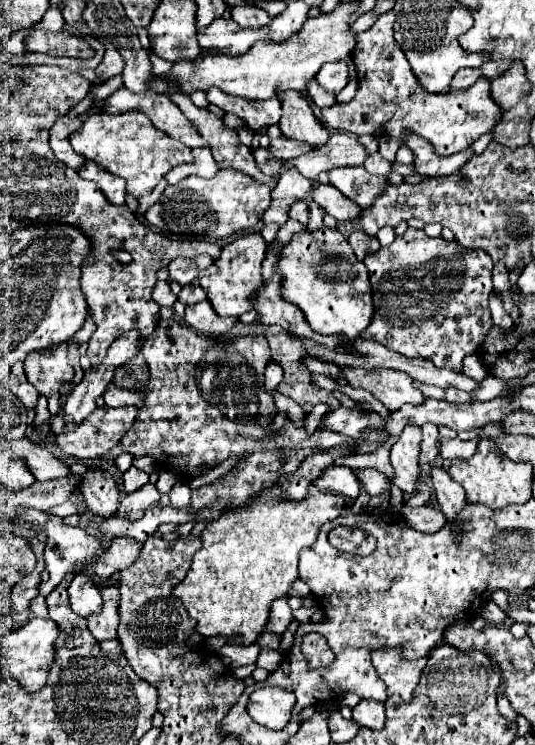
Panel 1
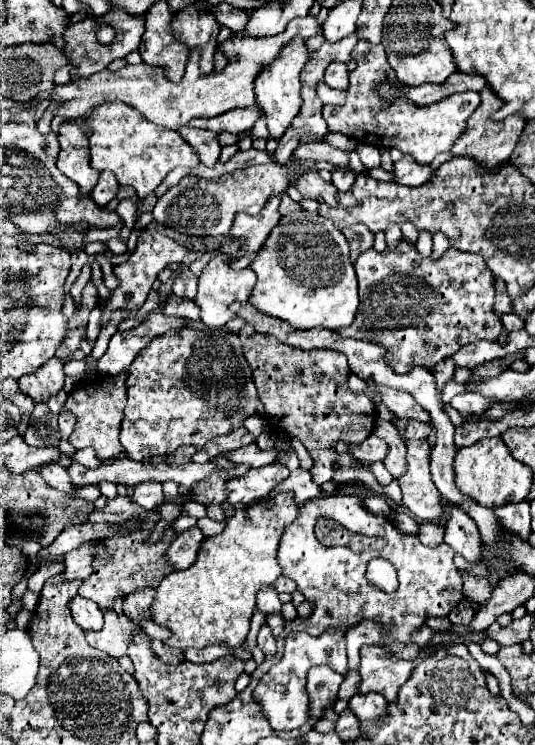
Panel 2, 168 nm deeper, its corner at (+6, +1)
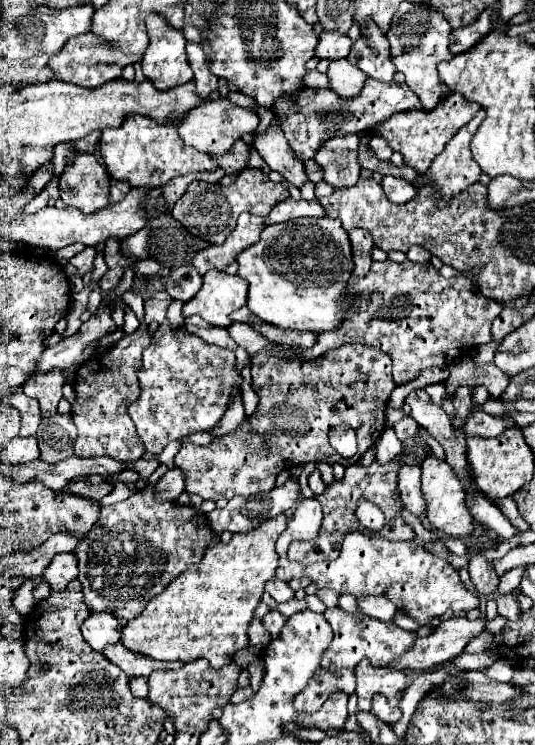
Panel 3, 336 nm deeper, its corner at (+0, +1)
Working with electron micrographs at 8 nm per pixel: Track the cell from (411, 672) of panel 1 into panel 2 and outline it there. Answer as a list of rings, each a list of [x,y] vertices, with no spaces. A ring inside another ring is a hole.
[[[363,646],[359,662],[361,682],[357,686],[357,692],[379,692],[385,696],[387,702],[395,702],[399,688],[409,680],[411,672],[413,662],[393,662],[383,648]]]

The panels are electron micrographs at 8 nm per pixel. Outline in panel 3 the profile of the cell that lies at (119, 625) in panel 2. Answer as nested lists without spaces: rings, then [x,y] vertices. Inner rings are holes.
[[[117,642],[117,644],[109,644],[103,654],[113,662],[117,664],[129,678],[133,676],[149,676],[153,670],[175,670],[175,668],[181,668],[183,662],[159,662],[159,660],[153,660],[149,656],[143,656],[143,654],[137,654],[129,648],[123,646],[123,642]]]

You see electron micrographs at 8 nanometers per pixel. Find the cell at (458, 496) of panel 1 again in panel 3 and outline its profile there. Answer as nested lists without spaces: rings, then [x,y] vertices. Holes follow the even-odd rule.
[[[475,554],[469,558],[469,576],[471,582],[477,586],[481,596],[491,596],[491,592],[497,588],[499,576],[493,570],[493,562],[487,560],[483,554]]]

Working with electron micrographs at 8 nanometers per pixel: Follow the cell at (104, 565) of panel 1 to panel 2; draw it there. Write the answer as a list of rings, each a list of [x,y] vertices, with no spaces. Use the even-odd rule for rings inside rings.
[[[83,544],[77,550],[71,550],[69,554],[65,554],[65,570],[63,570],[63,580],[83,580],[91,574],[91,562],[95,556],[95,546],[93,544]]]

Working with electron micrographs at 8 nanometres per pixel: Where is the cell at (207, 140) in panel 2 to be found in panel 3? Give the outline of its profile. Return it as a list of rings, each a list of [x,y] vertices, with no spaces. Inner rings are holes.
[[[239,138],[235,140],[235,144],[227,154],[213,158],[217,158],[217,166],[223,168],[225,174],[233,174],[233,172],[241,172],[247,166],[247,156],[249,156],[249,146]]]

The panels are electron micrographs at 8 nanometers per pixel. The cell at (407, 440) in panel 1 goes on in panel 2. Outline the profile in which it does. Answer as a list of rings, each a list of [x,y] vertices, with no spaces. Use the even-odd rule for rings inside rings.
[[[407,440],[407,464],[409,470],[399,478],[399,486],[403,490],[405,508],[415,514],[419,520],[437,522],[445,508],[441,502],[441,494],[435,488],[431,474],[431,446],[427,440]]]

